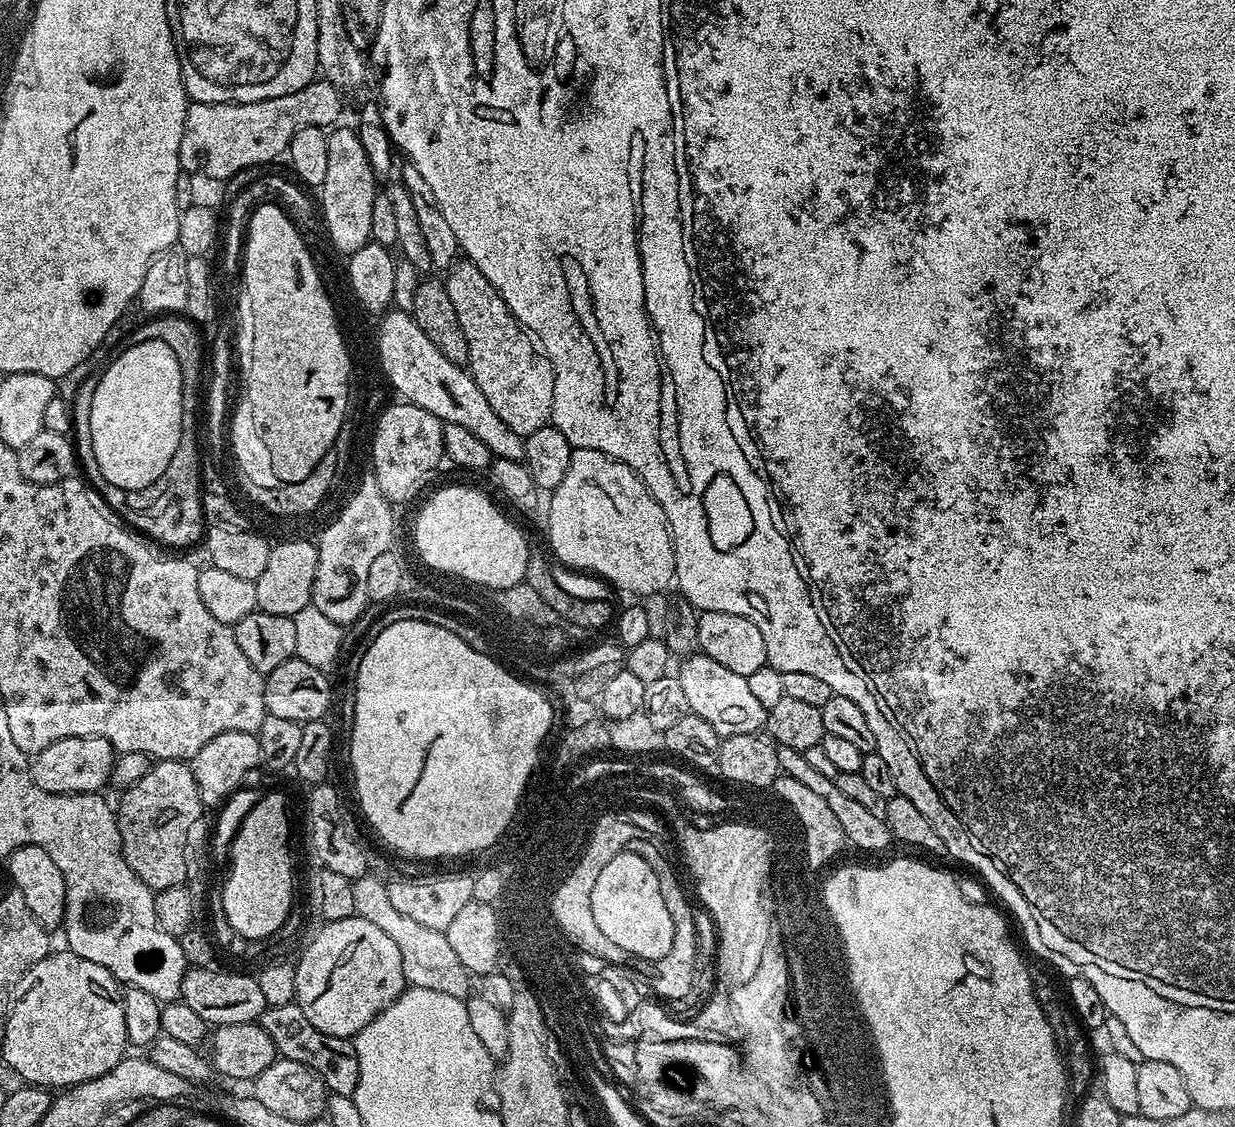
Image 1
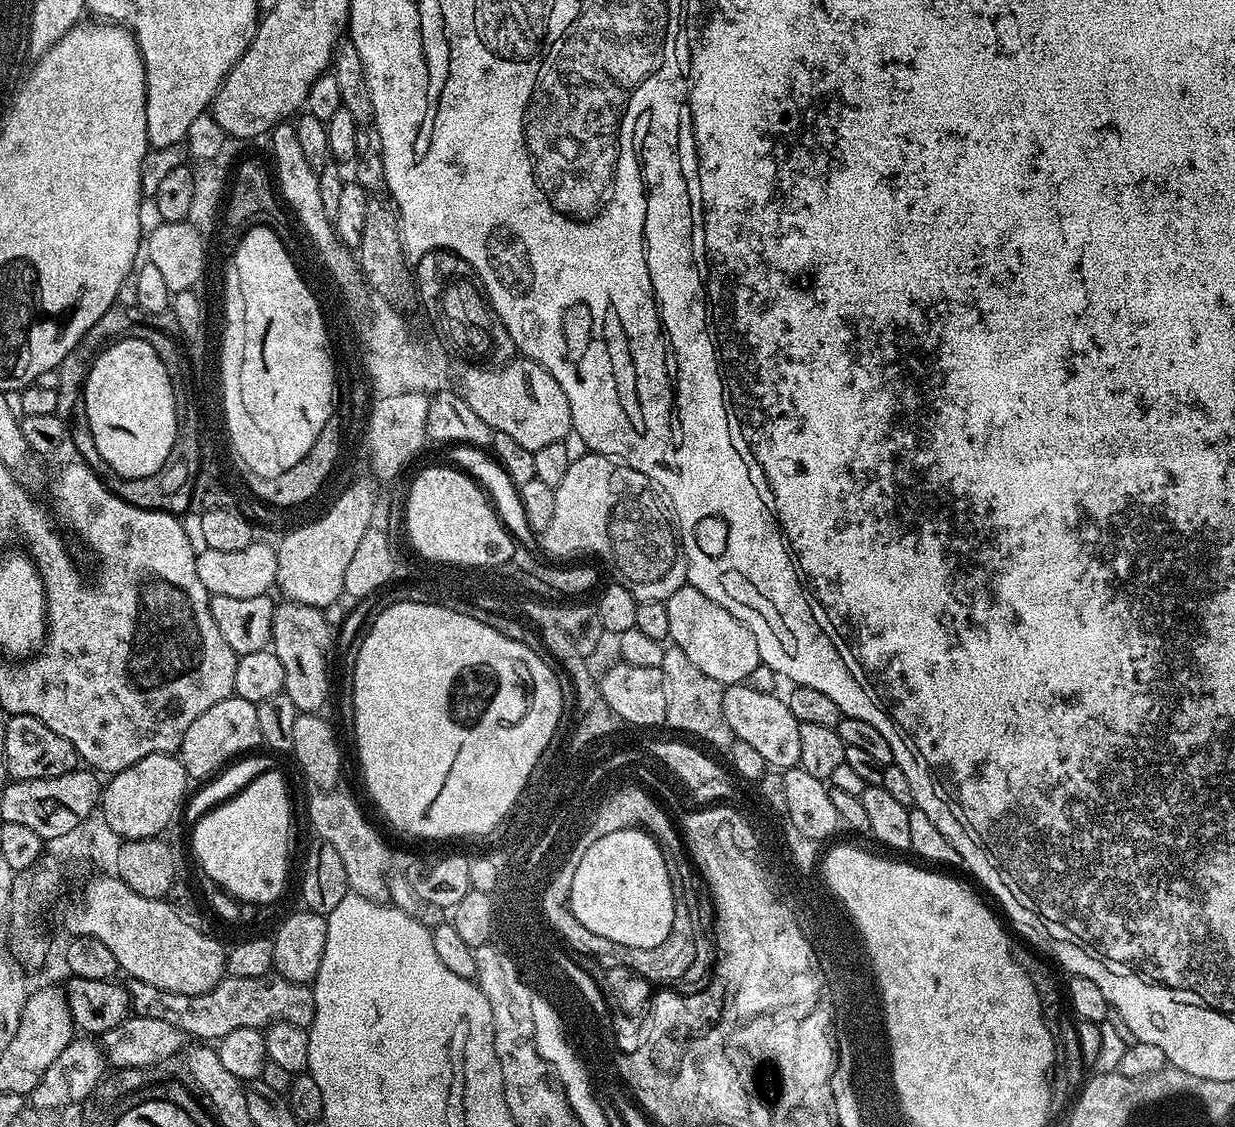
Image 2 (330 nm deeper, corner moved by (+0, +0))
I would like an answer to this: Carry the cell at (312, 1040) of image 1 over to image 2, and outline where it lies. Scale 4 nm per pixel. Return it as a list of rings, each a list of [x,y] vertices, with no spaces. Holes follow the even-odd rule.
[[[279,974],[258,978],[234,978],[225,975],[208,992],[212,995],[212,1042],[218,1042],[233,1030],[243,1028],[267,1029],[278,1021],[290,1022],[299,1028],[307,1028],[314,1018],[314,994],[307,984],[290,982]]]

